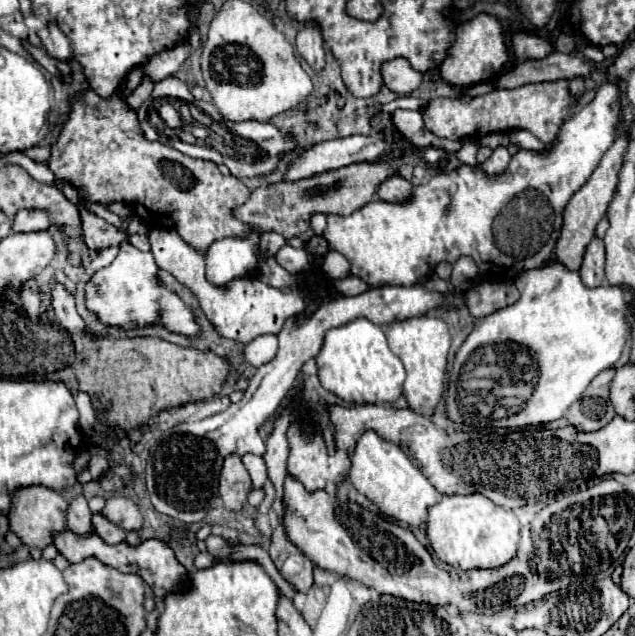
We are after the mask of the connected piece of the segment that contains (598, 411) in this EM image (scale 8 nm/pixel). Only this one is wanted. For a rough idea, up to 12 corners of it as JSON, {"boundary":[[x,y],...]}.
{"boundary":[[615,368],[595,376],[567,418],[579,432],[615,418],[609,398]]}

